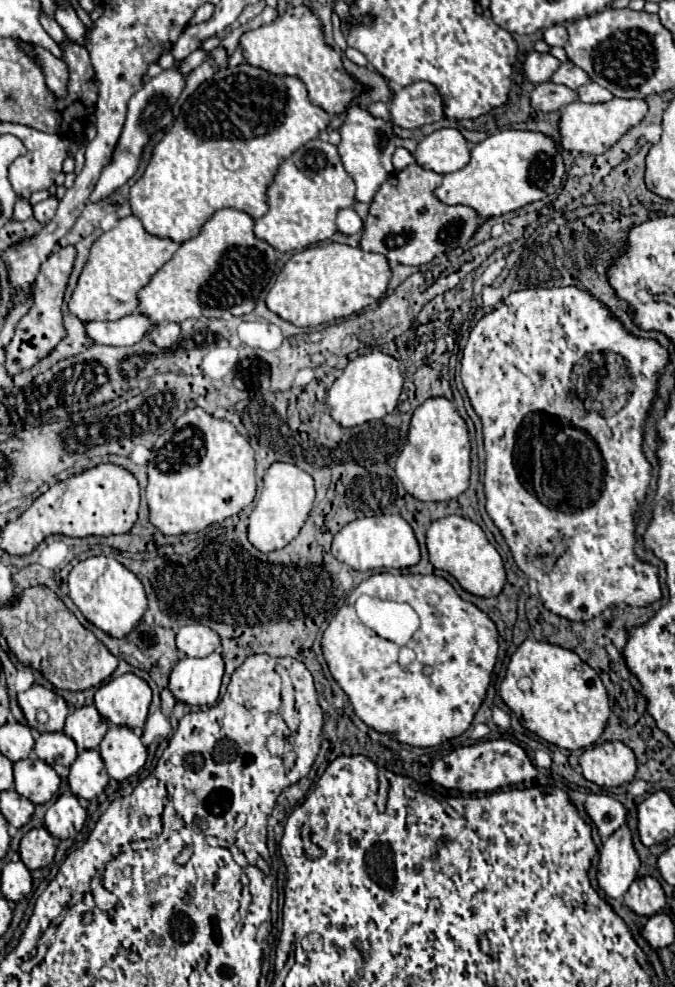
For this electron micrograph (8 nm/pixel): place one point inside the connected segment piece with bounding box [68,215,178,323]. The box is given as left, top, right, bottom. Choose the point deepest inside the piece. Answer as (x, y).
(121, 261)

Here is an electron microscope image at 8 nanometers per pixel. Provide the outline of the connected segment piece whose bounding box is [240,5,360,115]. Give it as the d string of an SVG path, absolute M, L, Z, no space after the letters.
M304 5L288 9L284 15L278 15L270 25L246 31L240 37L240 49L244 61L252 67L262 67L272 75L298 77L308 89L308 99L330 115L346 111L352 97L360 91L360 85L344 71L340 55L324 43L320 19Z

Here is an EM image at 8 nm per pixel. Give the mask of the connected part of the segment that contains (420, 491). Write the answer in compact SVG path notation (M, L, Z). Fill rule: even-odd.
M436 397L422 403L410 421L408 441L394 467L398 479L418 501L450 501L470 483L470 441L464 419L448 399Z

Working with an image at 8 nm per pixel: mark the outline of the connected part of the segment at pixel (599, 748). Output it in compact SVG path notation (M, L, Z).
M604 741L582 753L580 767L588 781L600 787L618 787L634 779L636 759L624 743Z

